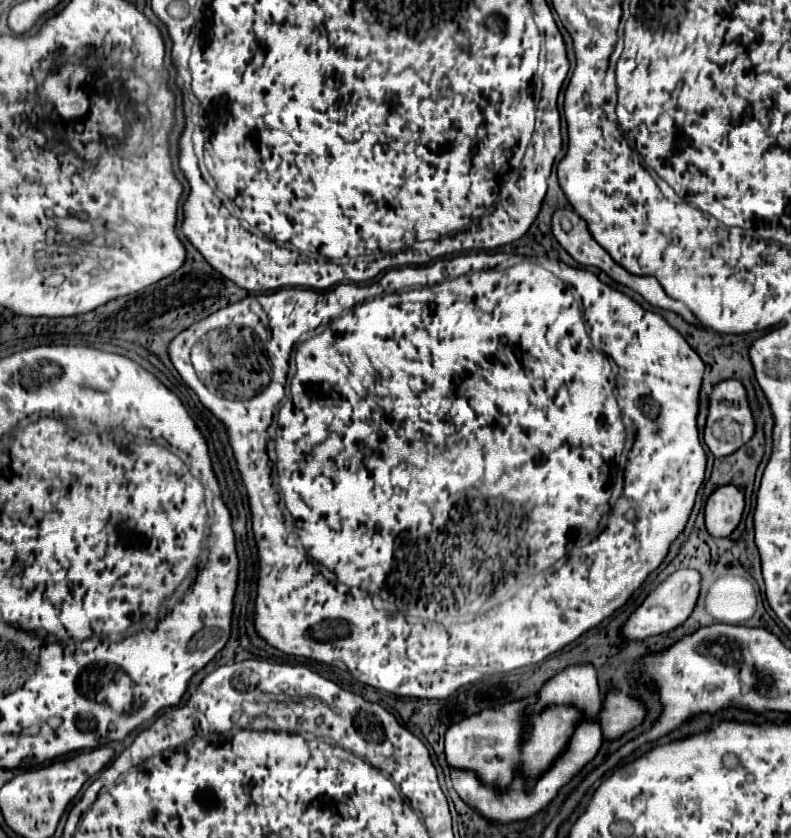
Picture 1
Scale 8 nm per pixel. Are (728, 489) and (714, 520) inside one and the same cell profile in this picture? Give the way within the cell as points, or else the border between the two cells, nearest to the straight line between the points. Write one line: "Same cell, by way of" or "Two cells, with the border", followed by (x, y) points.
Same cell, by way of (726, 506)

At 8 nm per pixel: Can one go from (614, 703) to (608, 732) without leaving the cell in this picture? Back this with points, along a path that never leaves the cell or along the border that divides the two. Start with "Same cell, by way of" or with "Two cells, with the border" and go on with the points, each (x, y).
Same cell, by way of (612, 718)

